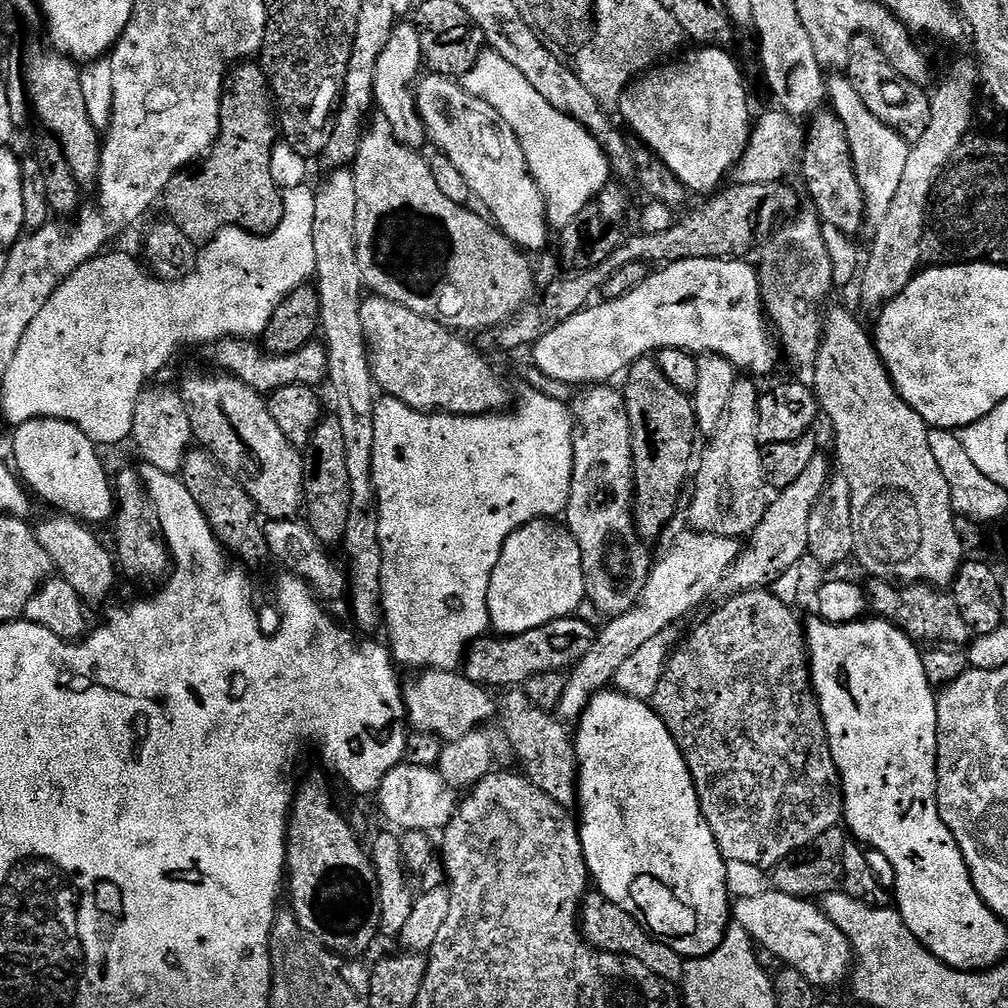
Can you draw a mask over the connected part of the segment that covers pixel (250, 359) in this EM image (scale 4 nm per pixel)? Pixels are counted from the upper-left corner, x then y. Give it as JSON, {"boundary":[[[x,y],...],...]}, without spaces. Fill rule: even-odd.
{"boundary":[[[222,339],[215,345],[216,360],[221,364],[225,373],[248,384],[254,391],[261,394],[277,392],[279,388],[291,388],[293,384],[319,385],[319,380],[325,379],[327,369],[327,354],[323,347],[309,346],[301,348],[299,352],[292,352],[289,356],[274,356],[263,354],[259,343],[251,339]]]}

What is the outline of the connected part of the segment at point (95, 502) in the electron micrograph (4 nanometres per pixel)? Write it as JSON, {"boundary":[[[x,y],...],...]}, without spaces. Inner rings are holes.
{"boundary":[[[27,420],[17,429],[17,436],[12,444],[12,452],[16,455],[14,468],[22,477],[23,483],[29,489],[36,488],[40,480],[44,483],[44,496],[52,504],[57,504],[60,510],[72,514],[80,512],[108,512],[114,508],[114,484],[108,481],[104,473],[104,464],[100,461],[98,445],[89,433],[68,420]]]}

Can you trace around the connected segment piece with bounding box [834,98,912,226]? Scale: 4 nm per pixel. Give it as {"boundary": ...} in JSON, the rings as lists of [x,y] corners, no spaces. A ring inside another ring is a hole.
{"boundary":[[[852,98],[852,100],[842,103],[834,112],[845,126],[846,136],[855,149],[868,147],[876,151],[877,161],[866,162],[866,170],[869,174],[862,172],[857,175],[864,197],[867,223],[875,226],[884,220],[889,208],[900,196],[902,190],[900,188],[908,176],[906,168],[912,149],[911,145],[909,142],[907,144],[898,134],[900,132],[895,127],[875,117],[862,99]]]}

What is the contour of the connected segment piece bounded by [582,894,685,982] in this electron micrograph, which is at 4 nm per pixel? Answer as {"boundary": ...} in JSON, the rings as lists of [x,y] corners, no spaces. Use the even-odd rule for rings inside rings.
{"boundary":[[[592,894],[587,897],[586,907],[582,912],[582,931],[588,943],[599,952],[631,956],[633,960],[640,960],[665,982],[678,979],[684,972],[685,957],[671,943],[657,938],[627,907],[615,904],[605,896]]]}

